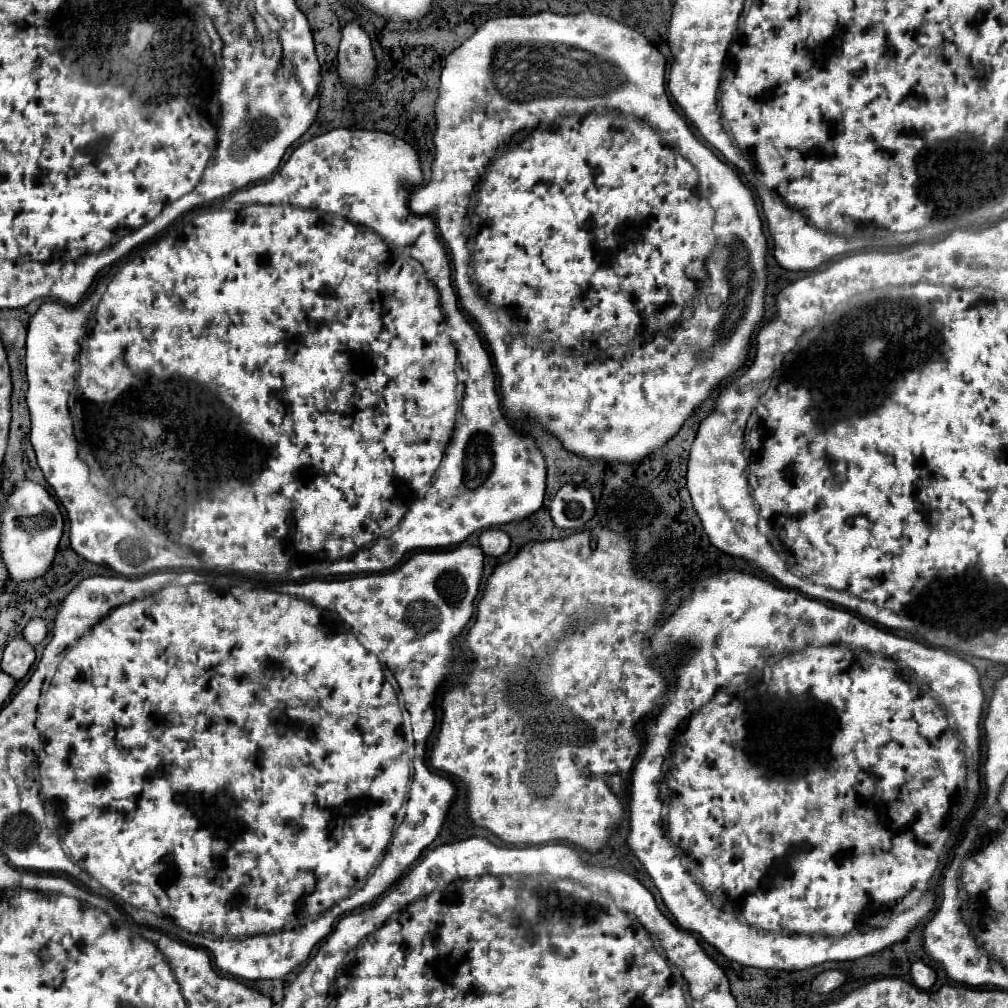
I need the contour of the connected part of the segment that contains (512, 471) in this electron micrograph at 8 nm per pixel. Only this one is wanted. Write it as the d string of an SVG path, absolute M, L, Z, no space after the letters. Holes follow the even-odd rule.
M335 128L295 148L291 158L283 164L283 168L275 172L267 182L243 188L231 196L233 202L251 204L251 206L243 206L241 210L209 210L203 214L193 214L189 220L181 220L169 226L165 234L161 234L151 246L143 248L139 256L131 258L113 276L107 292L101 296L99 306L97 306L97 300L99 300L97 292L93 292L83 304L73 306L73 308L59 304L59 302L41 304L41 308L29 322L27 354L25 354L27 380L29 380L27 406L31 412L31 444L35 448L37 464L43 470L45 480L49 482L49 486L53 486L55 496L67 510L67 518L71 522L71 530L69 530L71 548L79 556L95 564L107 564L121 576L141 576L141 574L149 574L155 570L183 568L183 570L210 571L221 575L231 572L244 575L257 573L262 574L267 580L273 577L273 581L279 579L279 582L290 582L294 579L299 581L312 577L306 575L307 566L302 559L300 559L300 566L298 565L298 552L299 554L305 552L309 556L317 556L319 560L335 560L335 562L319 562L315 576L369 574L369 572L385 572L385 570L399 566L405 560L405 556L413 550L437 550L437 548L457 546L477 530L487 530L493 526L509 524L513 520L523 520L541 508L543 494L545 494L543 454L539 452L533 438L519 434L507 422L505 412L501 410L501 400L495 390L495 372L493 372L489 354L479 334L473 330L471 322L467 320L467 316L461 312L457 304L457 296L451 286L449 260L437 236L433 218L417 216L409 210L409 194L415 188L415 184L421 184L421 182L423 182L423 172L421 172L417 152L405 140L395 138L393 134L387 134L387 132L377 132L377 130ZM387 242L401 246L401 248L409 248L411 258L417 258L417 262L425 266L425 274L433 278L433 284L437 286L441 294L441 304L439 304L439 294L433 288L433 284L423 274L415 272L415 268L399 252L395 252L397 248L389 246ZM289 336L303 338L303 344L309 348L309 352L291 348ZM75 378L80 397L94 403L99 402L99 404L117 404L115 410L123 408L123 412L115 412L117 414L115 424L119 420L119 426L107 426L109 428L107 438L99 438L95 442L97 444L95 448L99 450L97 460L101 462L101 466L96 461L97 465L93 468L89 467L85 459L79 458L77 446L73 446L73 442L77 440L73 438L73 420L69 416L67 398L69 398L69 390L75 388ZM129 392L139 394L137 412L135 410L125 412L125 406L123 404L119 406L119 400L123 398L123 394L129 394ZM299 420L311 420L309 428L313 430L313 434L311 432L307 436L299 434L299 458L295 458L295 448L293 446L287 448L285 438L295 436L295 422ZM106 476L111 480L113 488L123 488L123 496L112 498L109 495L109 481Z

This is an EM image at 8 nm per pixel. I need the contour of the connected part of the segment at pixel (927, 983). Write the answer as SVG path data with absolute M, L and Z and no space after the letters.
M915 962L911 966L911 976L913 976L913 982L921 988L921 990L929 990L935 980L937 980L937 974L931 966L927 966L925 962Z

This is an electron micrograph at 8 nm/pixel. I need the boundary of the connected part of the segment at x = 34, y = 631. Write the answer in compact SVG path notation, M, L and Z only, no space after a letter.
M33 618L33 620L25 626L23 636L25 636L25 640L27 640L31 646L37 646L39 642L43 642L43 638L47 636L47 624L45 624L45 620Z

